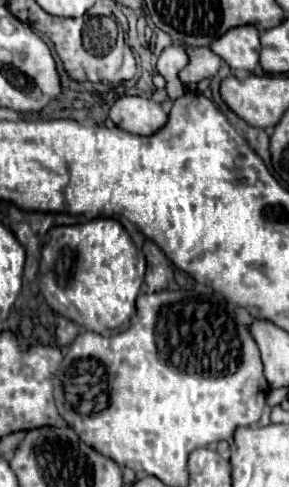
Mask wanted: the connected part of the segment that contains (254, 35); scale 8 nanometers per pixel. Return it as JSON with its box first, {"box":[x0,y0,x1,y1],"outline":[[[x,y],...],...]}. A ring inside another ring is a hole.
{"box":[210,25,260,73],"outline":[[[252,25],[234,27],[210,45],[232,69],[252,73],[260,61],[260,35]]]}

